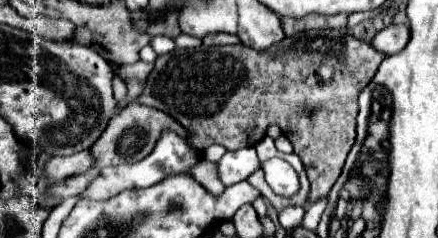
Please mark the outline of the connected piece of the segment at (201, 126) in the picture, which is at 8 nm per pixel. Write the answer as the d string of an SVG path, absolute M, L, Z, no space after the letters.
M307 30L285 38L263 52L249 50L243 44L201 46L195 50L175 48L155 60L155 68L149 74L139 102L171 114L187 130L187 142L201 152L211 144L223 144L227 150L253 146L265 136L269 124L277 124L291 140L295 154L305 166L311 182L309 202L315 202L329 194L341 174L345 158L355 142L355 118L359 112L357 96L371 82L381 60L383 54L375 52L367 42L341 30Z

